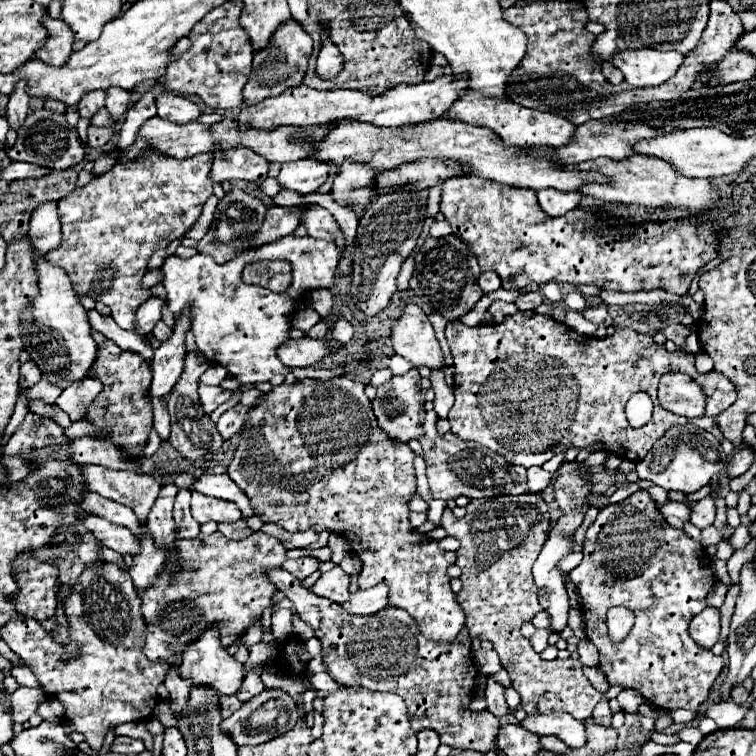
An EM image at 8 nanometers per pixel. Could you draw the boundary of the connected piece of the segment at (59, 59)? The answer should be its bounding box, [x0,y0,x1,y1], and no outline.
[35,16,73,64]

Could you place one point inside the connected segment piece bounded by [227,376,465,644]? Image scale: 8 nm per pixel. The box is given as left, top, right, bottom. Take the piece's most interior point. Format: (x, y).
(310, 457)

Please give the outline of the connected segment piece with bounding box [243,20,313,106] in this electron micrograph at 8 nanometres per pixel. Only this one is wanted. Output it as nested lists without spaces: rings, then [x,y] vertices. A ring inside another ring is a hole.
[[[289,20],[279,28],[279,32],[273,36],[271,44],[265,48],[265,52],[255,52],[253,58],[253,72],[249,76],[247,88],[243,90],[243,100],[245,104],[259,104],[265,98],[279,96],[289,88],[295,88],[303,82],[303,76],[307,72],[307,62],[313,50],[311,36],[299,26],[299,22]]]

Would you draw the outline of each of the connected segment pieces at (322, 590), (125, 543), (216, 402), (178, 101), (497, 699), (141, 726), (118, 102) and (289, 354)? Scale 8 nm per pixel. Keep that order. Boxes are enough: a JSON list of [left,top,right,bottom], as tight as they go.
[[311,566,349,604],[81,512,139,554],[199,384,231,416],[155,92,199,124],[485,678,513,718],[115,722,154,750],[107,88,131,120],[277,338,329,368]]

